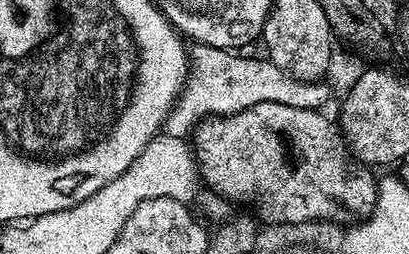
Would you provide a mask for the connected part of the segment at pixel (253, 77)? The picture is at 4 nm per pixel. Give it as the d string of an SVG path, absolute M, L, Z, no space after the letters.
M192 45L189 50L189 75L181 100L191 110L208 106L215 116L236 114L253 108L253 104L276 102L302 110L319 110L327 102L331 90L323 80L304 80L283 73L270 60L250 62L238 53L212 46Z

